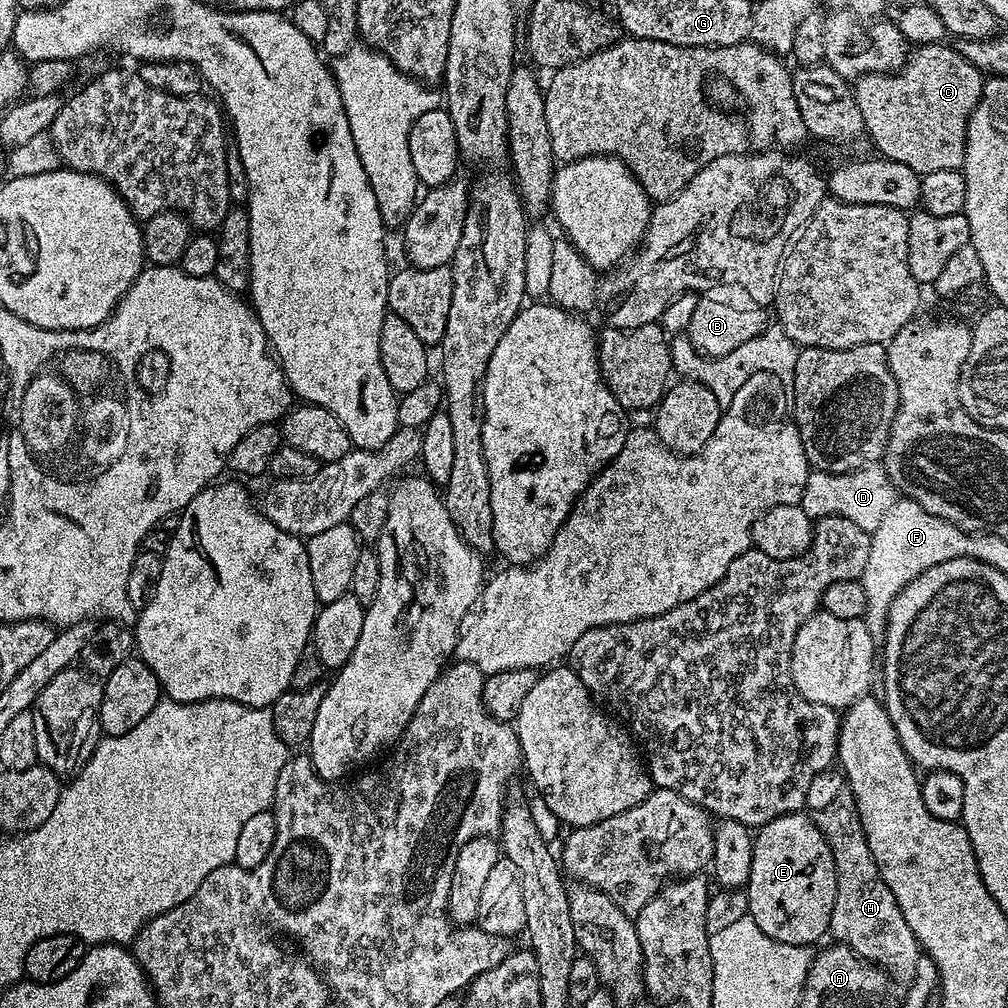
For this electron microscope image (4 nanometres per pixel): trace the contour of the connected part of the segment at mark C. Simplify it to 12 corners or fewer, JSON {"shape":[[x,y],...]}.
{"shape":[[913,47],[854,84],[883,159],[963,169],[985,73],[955,47]]}

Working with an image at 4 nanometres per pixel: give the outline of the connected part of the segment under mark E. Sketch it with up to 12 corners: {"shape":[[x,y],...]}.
{"shape":[[811,815],[760,825],[748,915],[805,946],[829,935],[836,867]]}

